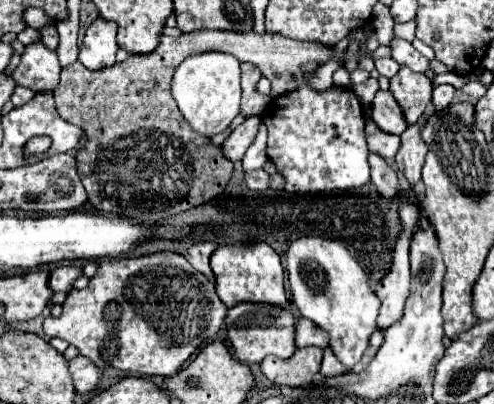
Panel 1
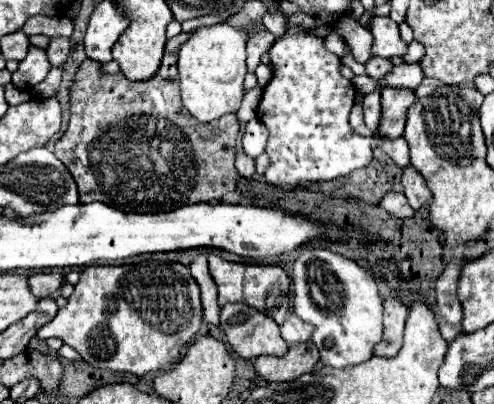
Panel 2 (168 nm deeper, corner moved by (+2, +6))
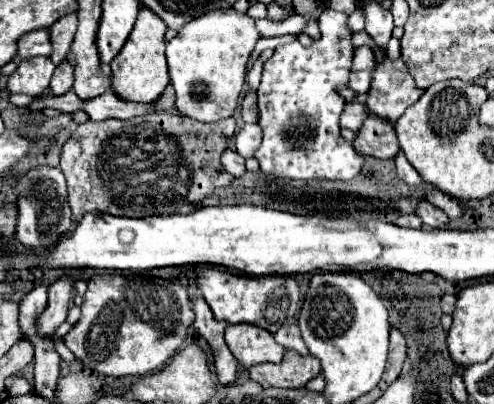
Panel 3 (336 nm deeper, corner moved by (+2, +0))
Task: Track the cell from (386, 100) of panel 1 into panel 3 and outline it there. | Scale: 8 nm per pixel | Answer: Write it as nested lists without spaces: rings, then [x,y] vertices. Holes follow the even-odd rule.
[[[346,104],[344,108],[344,114],[340,118],[340,126],[342,128],[350,128],[350,130],[360,130],[362,122],[364,122],[364,104]]]

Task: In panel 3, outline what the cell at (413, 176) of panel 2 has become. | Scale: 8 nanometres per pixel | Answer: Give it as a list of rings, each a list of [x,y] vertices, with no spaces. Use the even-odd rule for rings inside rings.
[[[420,200],[418,202],[418,208],[416,208],[416,214],[422,218],[422,222],[424,222],[424,226],[428,228],[442,228],[446,222],[448,222],[448,216],[438,208],[438,206],[434,206],[432,202],[428,202],[428,200]]]

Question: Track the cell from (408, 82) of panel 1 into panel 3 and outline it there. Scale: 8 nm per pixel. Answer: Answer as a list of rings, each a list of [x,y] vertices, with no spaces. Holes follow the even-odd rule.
[[[366,118],[362,128],[358,130],[354,148],[364,156],[394,158],[400,150],[394,124],[388,126],[388,122],[380,122],[380,118]]]

